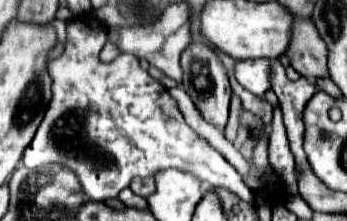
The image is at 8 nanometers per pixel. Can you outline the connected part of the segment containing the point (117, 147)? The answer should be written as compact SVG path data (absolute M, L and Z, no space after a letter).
M80 17L68 23L68 43L62 57L48 61L54 95L44 121L40 123L32 143L24 151L24 165L30 169L48 163L62 163L70 167L78 175L84 193L92 201L118 197L118 193L126 189L134 177L152 177L154 173L170 167L194 173L204 185L226 187L240 199L254 201L252 191L246 187L238 171L216 149L212 149L206 139L202 139L194 129L188 127L176 105L176 99L168 93L166 87L162 87L148 75L148 71L140 67L134 55L120 53L112 63L100 61L98 55L106 39L106 27L94 17Z

